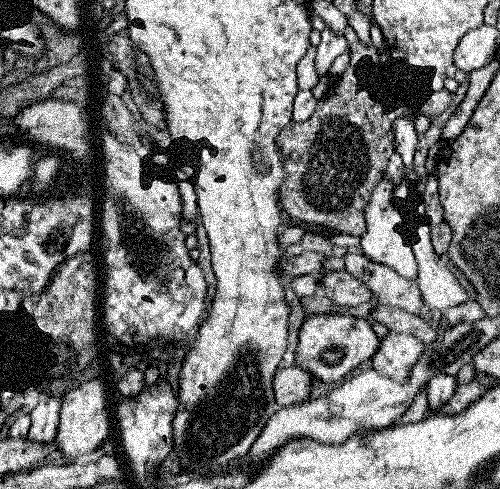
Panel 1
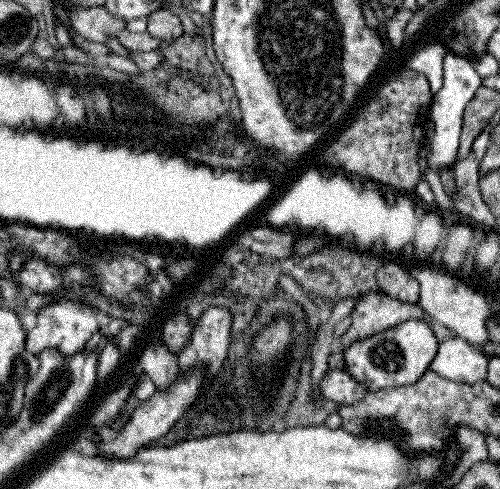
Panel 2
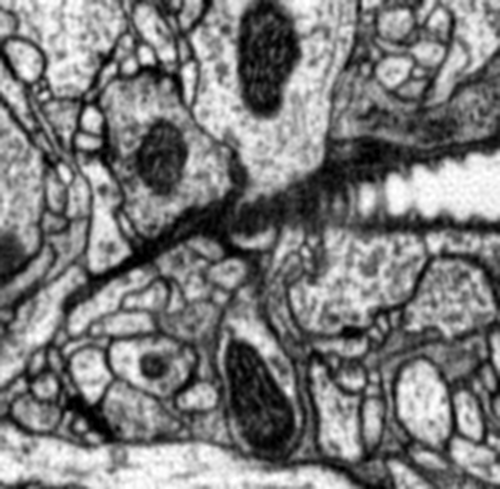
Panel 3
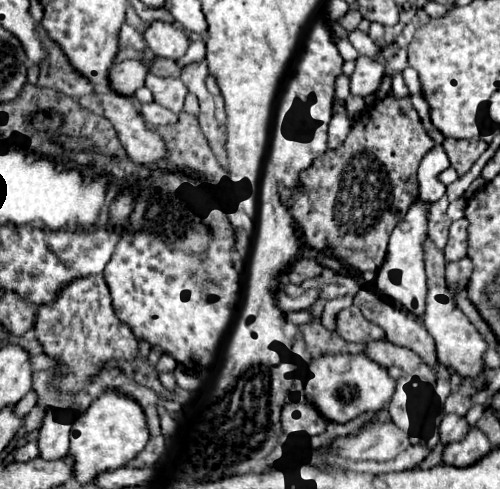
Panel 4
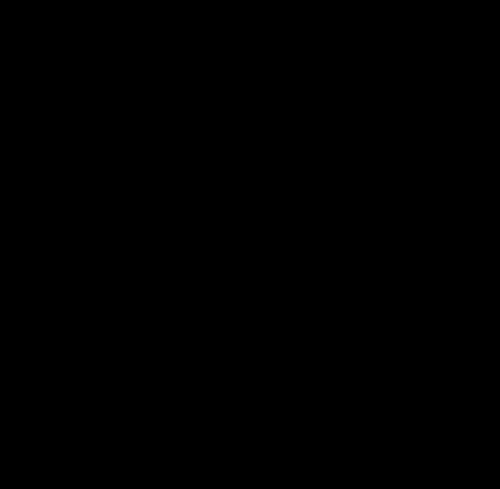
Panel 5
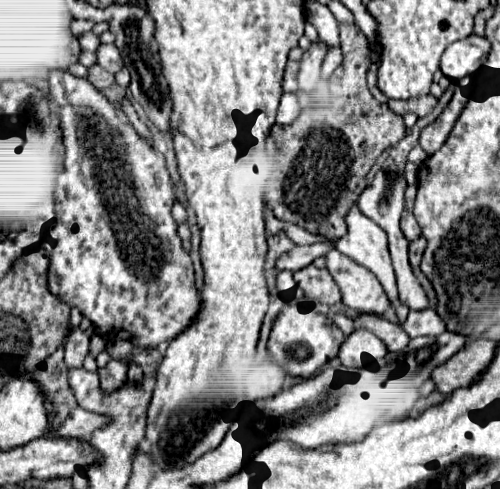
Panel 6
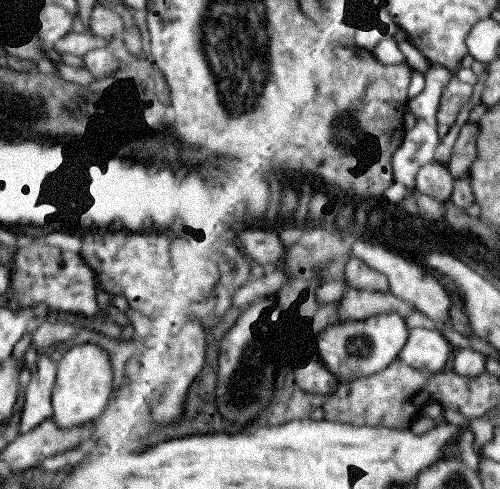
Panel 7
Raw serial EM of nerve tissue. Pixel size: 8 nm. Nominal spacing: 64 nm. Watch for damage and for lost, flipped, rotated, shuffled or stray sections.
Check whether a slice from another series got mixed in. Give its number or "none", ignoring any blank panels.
none

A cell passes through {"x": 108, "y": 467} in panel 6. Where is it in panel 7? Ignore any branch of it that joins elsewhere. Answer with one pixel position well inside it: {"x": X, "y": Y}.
{"x": 172, "y": 376}

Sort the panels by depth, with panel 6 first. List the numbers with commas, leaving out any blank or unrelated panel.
6, 1, 4, 3, 7, 2

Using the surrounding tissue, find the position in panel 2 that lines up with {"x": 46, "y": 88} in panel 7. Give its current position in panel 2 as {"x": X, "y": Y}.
{"x": 106, "y": 88}

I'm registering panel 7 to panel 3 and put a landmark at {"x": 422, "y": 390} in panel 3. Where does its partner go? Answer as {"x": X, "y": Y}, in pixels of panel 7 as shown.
{"x": 79, "y": 386}

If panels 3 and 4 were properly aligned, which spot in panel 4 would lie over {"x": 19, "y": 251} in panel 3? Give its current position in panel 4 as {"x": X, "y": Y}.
{"x": 496, "y": 290}

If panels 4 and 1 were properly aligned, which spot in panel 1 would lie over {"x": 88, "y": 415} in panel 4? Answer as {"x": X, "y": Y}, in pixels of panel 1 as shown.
{"x": 79, "y": 384}

